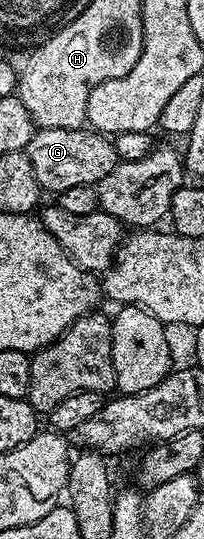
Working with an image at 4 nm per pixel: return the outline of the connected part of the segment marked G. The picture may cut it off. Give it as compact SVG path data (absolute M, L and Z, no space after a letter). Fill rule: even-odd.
M87 126L70 130L37 128L27 146L30 166L34 166L34 176L38 178L45 193L59 194L70 190L70 186L96 185L106 178L118 163L115 143L105 133Z

